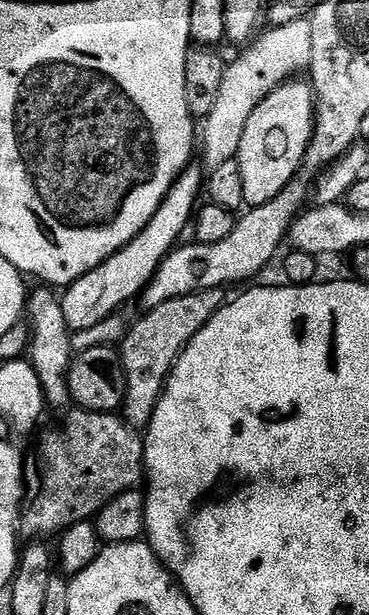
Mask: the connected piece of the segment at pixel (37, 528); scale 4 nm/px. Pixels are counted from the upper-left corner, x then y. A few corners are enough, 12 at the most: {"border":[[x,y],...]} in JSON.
{"border":[[72,408],[40,438],[18,530],[48,540],[141,485],[144,438]]}

